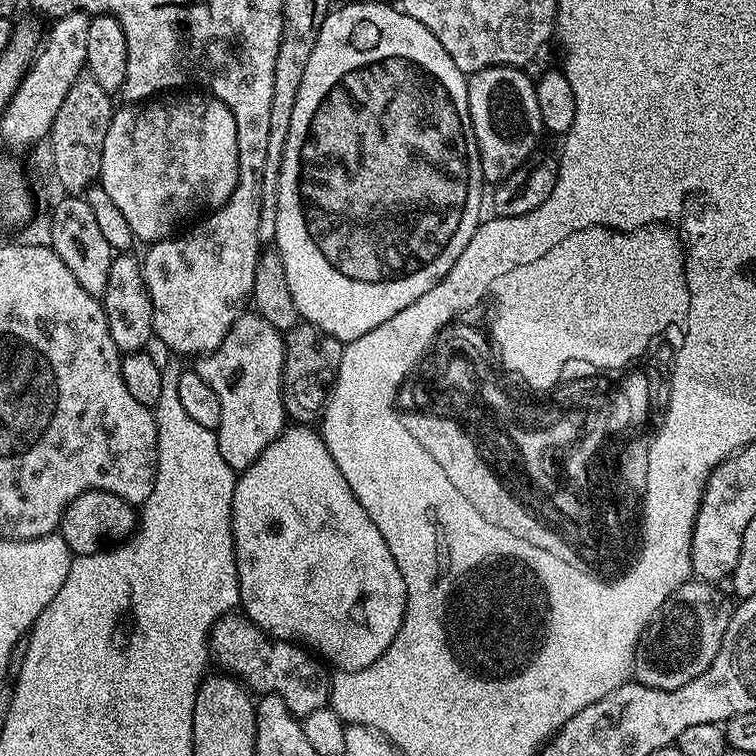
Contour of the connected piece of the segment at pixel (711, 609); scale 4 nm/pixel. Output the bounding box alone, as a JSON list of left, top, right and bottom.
[632,578,734,690]

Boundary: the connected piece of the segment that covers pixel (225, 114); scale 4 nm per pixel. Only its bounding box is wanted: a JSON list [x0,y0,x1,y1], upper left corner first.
[98,90,238,245]

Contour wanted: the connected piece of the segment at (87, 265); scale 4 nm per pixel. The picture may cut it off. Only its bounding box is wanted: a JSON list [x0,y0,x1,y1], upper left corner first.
[50,194,114,298]

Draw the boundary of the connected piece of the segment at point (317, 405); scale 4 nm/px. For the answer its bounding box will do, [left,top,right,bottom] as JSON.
[284,324,344,422]

